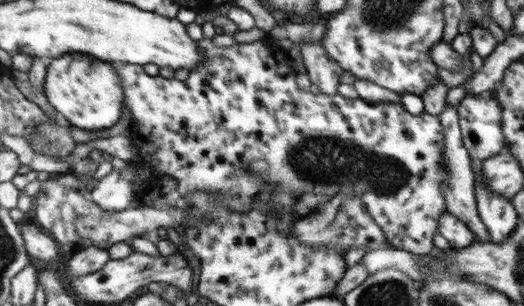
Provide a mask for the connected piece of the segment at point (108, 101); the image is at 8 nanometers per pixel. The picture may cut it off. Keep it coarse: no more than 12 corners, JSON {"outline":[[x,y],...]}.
{"outline":[[70,52],[53,60],[44,93],[87,131],[127,108],[115,64]]}

